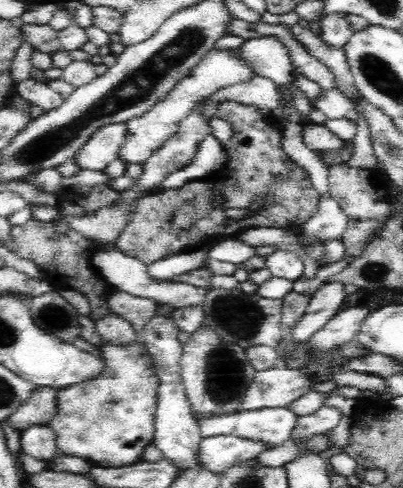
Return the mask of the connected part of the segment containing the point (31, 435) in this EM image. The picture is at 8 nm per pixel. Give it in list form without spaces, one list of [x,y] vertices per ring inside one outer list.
[[[49,425],[28,426],[21,432],[22,451],[38,461],[50,462],[56,458],[57,433]]]

